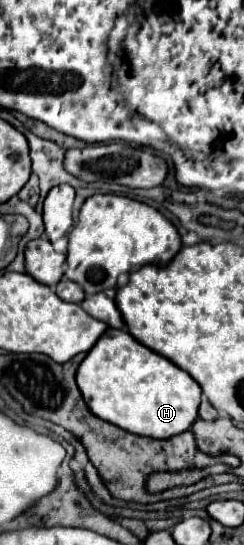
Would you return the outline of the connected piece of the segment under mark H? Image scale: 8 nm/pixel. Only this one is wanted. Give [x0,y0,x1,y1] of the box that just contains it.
[75,330,199,440]

